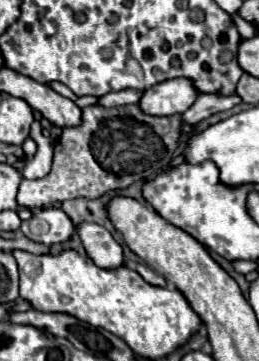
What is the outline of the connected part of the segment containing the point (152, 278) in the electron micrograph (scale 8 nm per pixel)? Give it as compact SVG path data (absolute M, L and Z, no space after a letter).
M137 264L135 270L137 270L137 272L141 274L141 278L143 278L147 284L151 284L151 286L165 286L165 284L167 284L165 278L159 276L157 272L153 272L147 264Z

